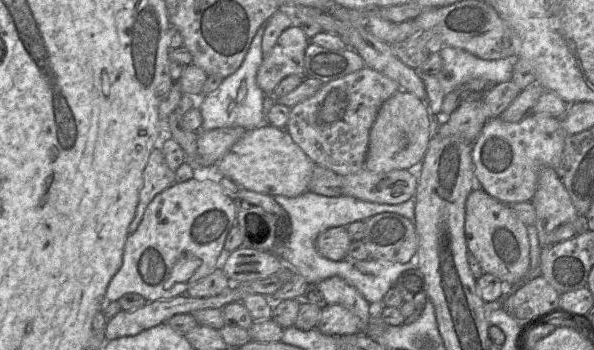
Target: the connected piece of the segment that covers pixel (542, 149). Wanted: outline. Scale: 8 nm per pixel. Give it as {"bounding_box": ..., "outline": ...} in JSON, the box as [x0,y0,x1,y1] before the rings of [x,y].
{"bounding_box":[472,115,567,204],"outline":[[[529,115],[519,122],[488,119],[472,146],[474,175],[480,187],[505,204],[531,201],[541,167],[559,166],[567,137],[559,118]]]}

